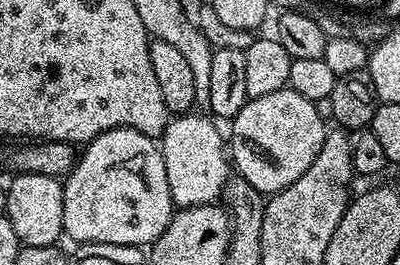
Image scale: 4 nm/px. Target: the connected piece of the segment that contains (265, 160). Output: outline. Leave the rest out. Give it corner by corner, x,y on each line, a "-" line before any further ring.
289,87
272,91
272,95
249,98
229,125
229,160
237,176
252,183
252,187
263,195
279,193
284,187
296,183
296,179
312,167
312,159
320,155
328,132
327,122
320,115
317,104

